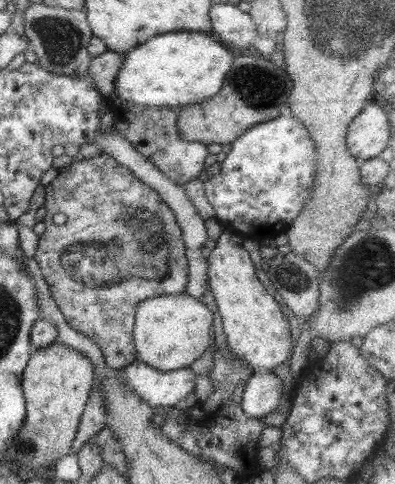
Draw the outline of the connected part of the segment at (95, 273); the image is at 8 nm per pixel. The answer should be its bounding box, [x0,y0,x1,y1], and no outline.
[35,153,188,370]

